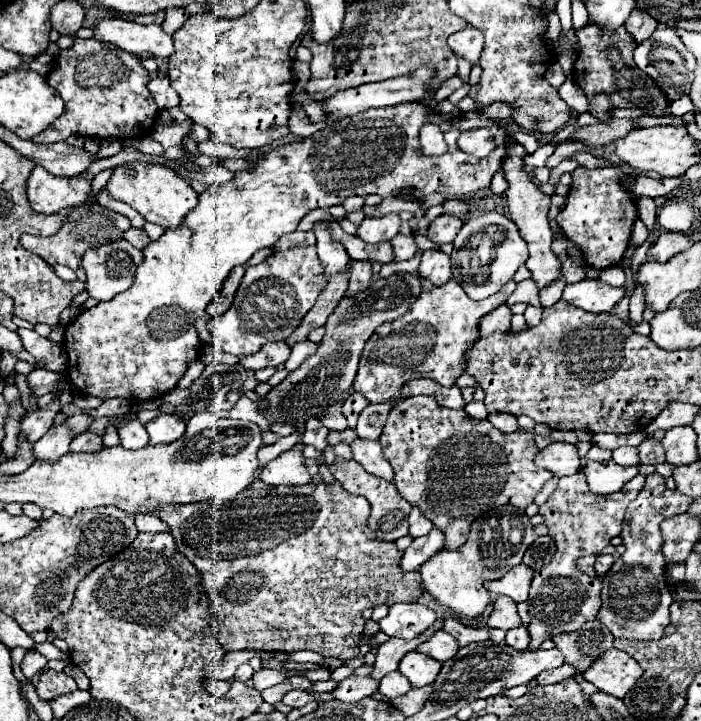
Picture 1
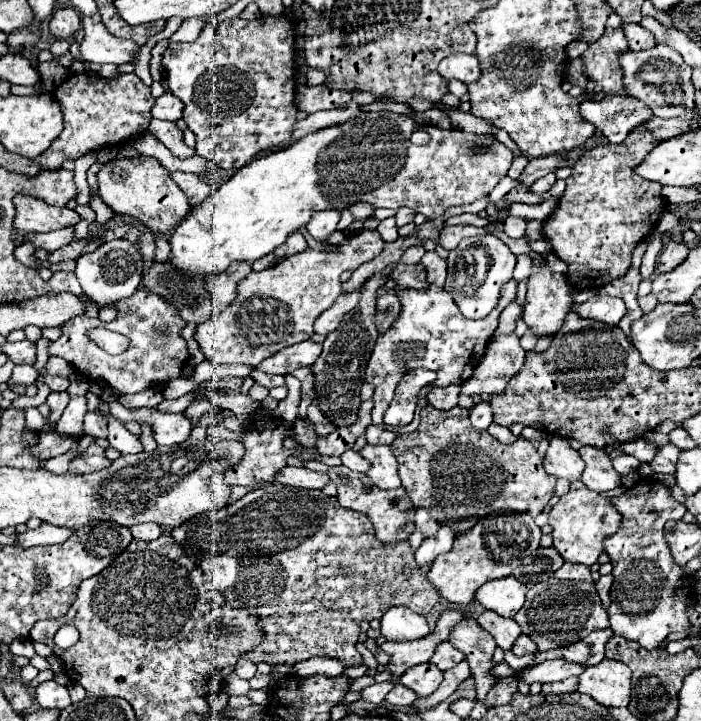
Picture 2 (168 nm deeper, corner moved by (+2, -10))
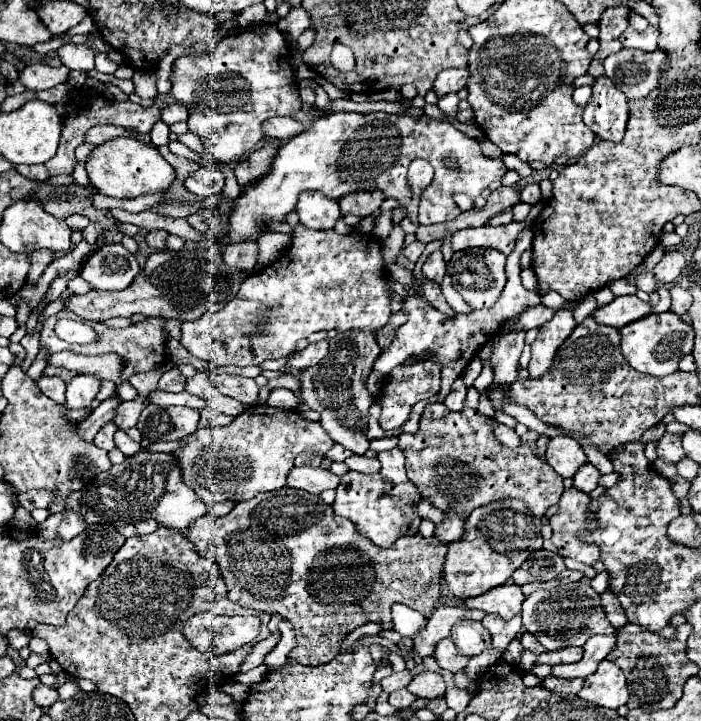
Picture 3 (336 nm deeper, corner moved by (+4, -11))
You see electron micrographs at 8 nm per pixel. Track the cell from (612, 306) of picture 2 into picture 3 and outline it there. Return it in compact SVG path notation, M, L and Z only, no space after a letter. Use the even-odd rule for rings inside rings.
M624 295L624 297L614 297L612 303L600 307L594 311L594 319L598 323L610 325L610 327L624 327L628 323L634 323L650 313L650 303L640 301L636 295Z

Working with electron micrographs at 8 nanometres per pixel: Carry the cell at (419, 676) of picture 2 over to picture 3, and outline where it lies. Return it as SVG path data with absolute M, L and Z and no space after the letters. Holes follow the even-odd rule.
M426 671L426 673L416 675L406 689L408 689L412 695L416 695L416 697L434 699L434 697L438 697L438 695L444 695L446 683L444 683L444 677L442 677L438 671Z

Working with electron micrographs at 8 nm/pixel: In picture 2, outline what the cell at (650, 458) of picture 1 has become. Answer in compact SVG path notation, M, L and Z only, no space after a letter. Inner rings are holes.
M674 444L660 446L658 454L654 454L654 458L650 460L652 472L656 472L656 474L674 474L678 454L680 454L680 450Z

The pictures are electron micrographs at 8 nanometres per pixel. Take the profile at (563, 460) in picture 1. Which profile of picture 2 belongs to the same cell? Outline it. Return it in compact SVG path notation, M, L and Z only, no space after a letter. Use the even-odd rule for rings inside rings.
M552 436L548 452L542 462L544 470L556 478L564 478L568 482L574 482L582 476L584 470L584 460L576 450L570 448L568 440Z

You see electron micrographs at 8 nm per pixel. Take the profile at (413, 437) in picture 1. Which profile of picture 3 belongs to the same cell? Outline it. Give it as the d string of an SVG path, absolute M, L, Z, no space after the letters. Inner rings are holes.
M430 403L426 405L420 427L416 433L400 433L398 435L398 447L406 455L406 473L408 479L418 487L420 495L430 499L434 507L450 513L454 511L462 519L466 519L476 507L482 507L486 503L504 499L504 497L520 497L528 503L528 509L536 515L542 517L548 507L556 505L560 501L560 495L564 491L562 477L552 471L544 459L536 457L534 451L528 445L520 445L518 449L510 449L502 445L494 437L494 429L488 425L486 415L478 413L476 409L464 407L462 411L450 411L444 403Z

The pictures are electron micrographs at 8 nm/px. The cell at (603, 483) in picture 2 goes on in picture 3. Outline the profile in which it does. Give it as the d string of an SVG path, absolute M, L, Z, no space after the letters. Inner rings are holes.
M590 463L582 465L580 471L576 471L576 487L580 491L584 491L584 493L590 493L592 489L596 489L598 487L598 479L600 479L600 473Z

